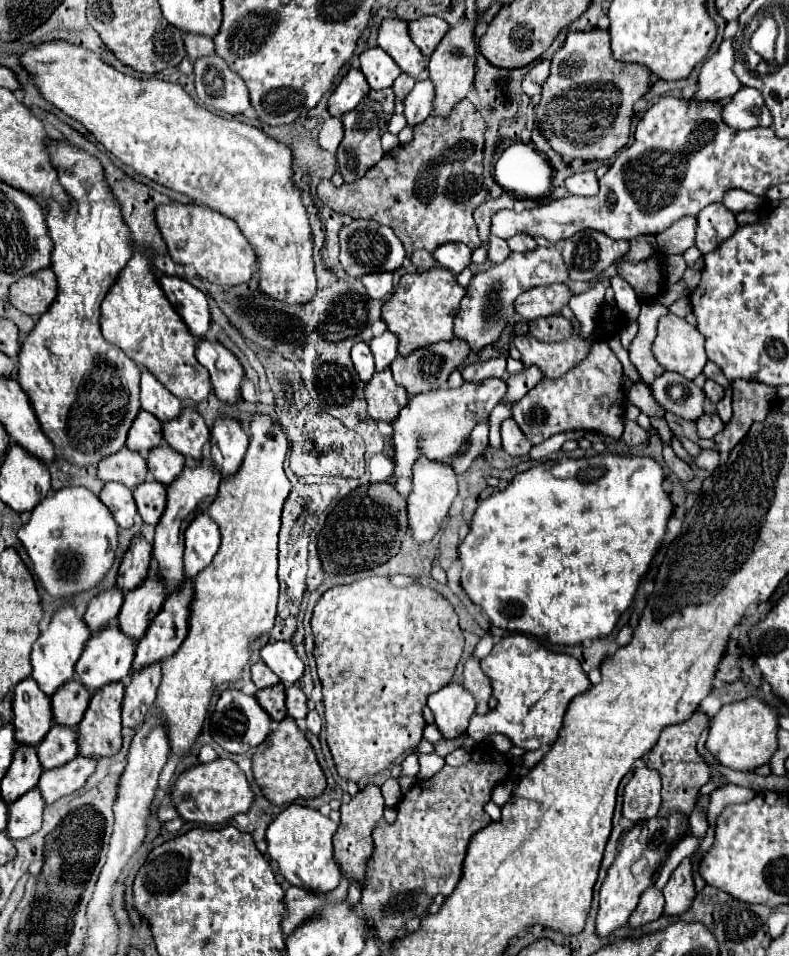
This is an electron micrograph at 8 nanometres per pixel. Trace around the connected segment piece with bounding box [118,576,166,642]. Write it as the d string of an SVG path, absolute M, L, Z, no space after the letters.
M148 576L142 586L126 592L122 610L118 614L118 628L138 642L146 632L146 626L150 626L152 618L160 612L164 600L166 586L162 586L156 576Z

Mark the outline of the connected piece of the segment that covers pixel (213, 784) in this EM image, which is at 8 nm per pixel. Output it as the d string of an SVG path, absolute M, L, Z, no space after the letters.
M218 758L210 764L198 764L182 772L172 790L172 802L184 820L216 826L226 824L240 812L248 812L254 802L254 792L236 762Z

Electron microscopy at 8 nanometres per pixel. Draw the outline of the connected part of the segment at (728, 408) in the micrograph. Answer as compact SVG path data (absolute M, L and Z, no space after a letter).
M730 386L726 388L726 394L724 394L724 398L718 402L716 408L718 408L718 414L720 414L722 422L728 422L730 416L732 416L732 388L730 388Z

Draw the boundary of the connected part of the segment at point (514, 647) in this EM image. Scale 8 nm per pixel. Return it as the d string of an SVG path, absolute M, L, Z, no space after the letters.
M510 634L510 636L502 638L500 642L496 642L492 652L484 660L480 660L480 666L492 680L492 688L494 688L492 696L498 700L498 704L490 714L470 718L470 726L466 732L476 742L482 742L490 734L506 734L514 742L514 746L520 746L524 750L548 748L558 738L558 730L562 728L564 712L566 712L568 704L572 702L572 698L576 698L578 694L582 694L590 688L590 680L574 656L550 652L542 644L538 644L534 638L524 636L524 634Z

